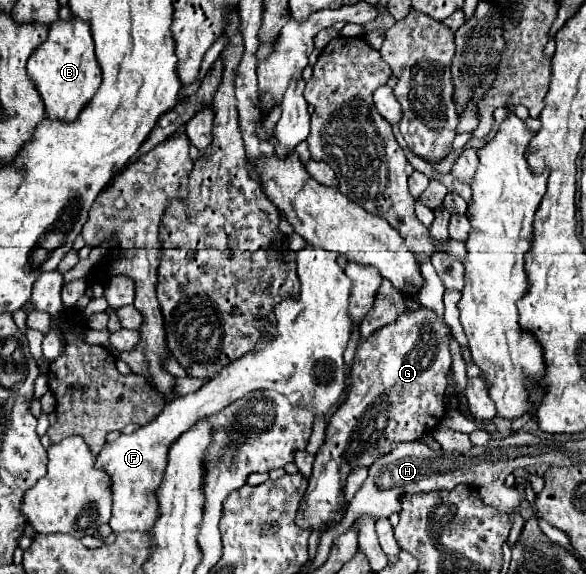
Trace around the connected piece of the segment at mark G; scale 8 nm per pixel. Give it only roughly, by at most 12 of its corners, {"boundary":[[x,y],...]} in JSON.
{"boundary":[[409,311],[357,341],[295,523],[445,415],[449,329]]}

